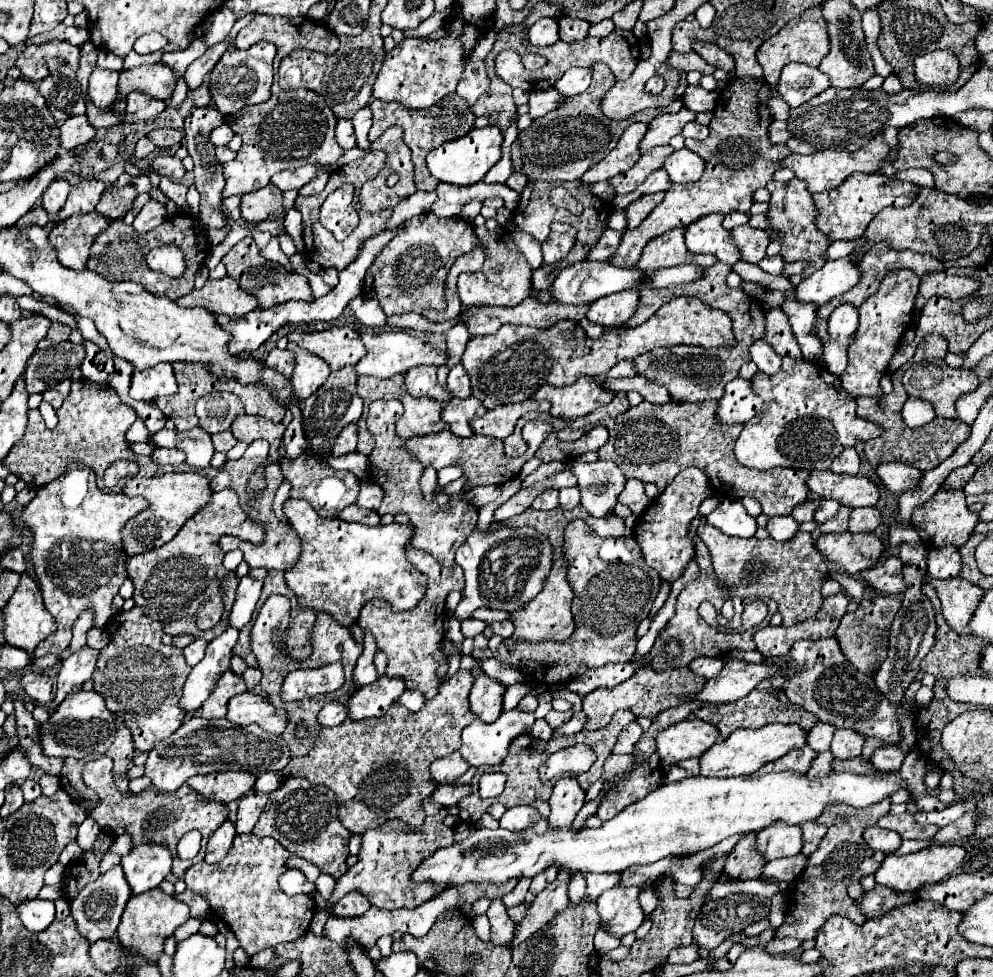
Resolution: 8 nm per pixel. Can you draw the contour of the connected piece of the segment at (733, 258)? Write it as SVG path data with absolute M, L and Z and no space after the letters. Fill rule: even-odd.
M709 214L693 222L685 232L687 250L693 254L713 254L721 262L733 266L741 254L731 238L731 230L723 228L723 214Z

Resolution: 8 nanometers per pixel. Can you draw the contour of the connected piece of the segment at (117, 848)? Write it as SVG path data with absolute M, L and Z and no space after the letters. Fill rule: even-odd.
M123 834L113 842L111 848L109 848L109 852L115 852L115 854L127 854L131 848L133 848L131 837L128 834Z

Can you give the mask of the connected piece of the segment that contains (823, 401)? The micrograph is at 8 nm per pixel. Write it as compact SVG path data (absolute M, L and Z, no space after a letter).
M785 356L779 374L767 376L757 372L751 384L757 396L767 398L767 402L755 418L745 422L735 442L735 456L743 466L757 470L777 466L827 470L845 446L857 446L881 434L877 424L861 420L855 414L855 398L843 390L839 376L825 370L825 366Z

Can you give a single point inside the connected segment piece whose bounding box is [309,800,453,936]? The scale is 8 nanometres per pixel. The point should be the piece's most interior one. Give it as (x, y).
(389, 855)

